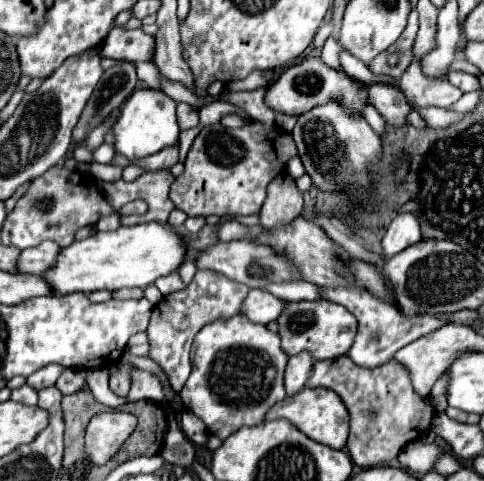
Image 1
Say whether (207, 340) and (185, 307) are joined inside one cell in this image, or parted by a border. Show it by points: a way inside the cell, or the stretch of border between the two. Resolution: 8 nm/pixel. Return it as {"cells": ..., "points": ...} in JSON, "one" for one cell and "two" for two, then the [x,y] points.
{"cells":"two","points":[[179,392],[184,388],[192,370],[191,358],[195,336],[208,323],[231,319],[239,314]]}

